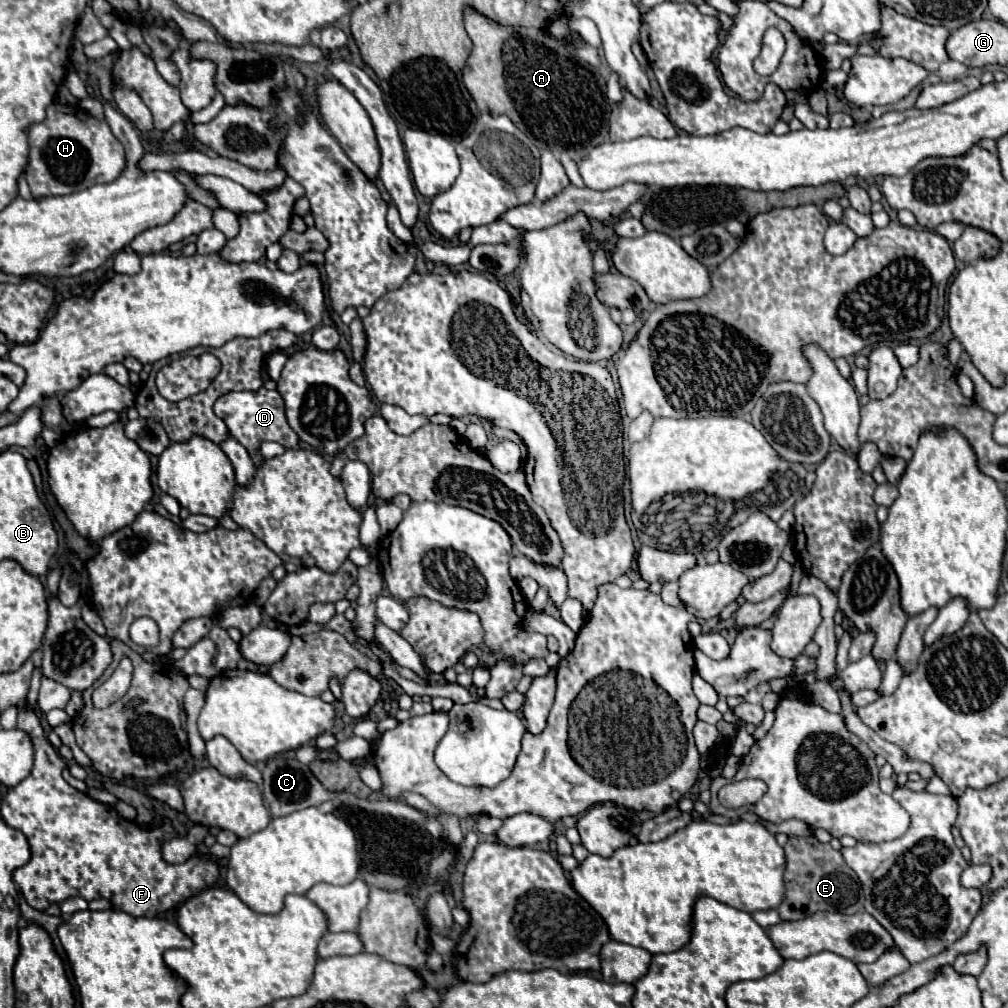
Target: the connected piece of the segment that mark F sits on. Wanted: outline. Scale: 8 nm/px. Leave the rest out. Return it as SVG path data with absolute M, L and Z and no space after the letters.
M19 708L17 726L31 734L31 740L35 746L35 764L31 768L31 774L25 780L21 780L15 788L9 788L9 792L1 802L1 814L5 822L21 830L31 844L31 860L19 870L15 870L13 874L29 906L37 910L45 910L51 904L61 904L63 900L73 896L81 896L85 900L107 898L115 904L115 910L123 910L131 916L155 918L159 914L165 914L177 908L187 898L195 896L203 888L209 888L217 880L219 876L217 866L207 856L189 858L185 864L165 864L165 860L161 860L161 844L169 840L169 836L175 836L169 820L163 820L161 826L153 826L149 830L139 828L135 822L129 822L125 818L119 820L115 808L105 806L89 798L87 794L75 790L73 786L69 786L61 776L63 758L45 740L43 728L33 710Z

